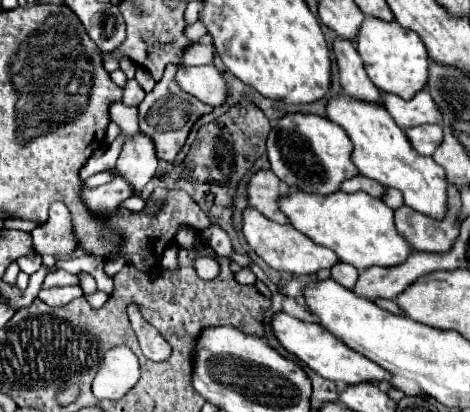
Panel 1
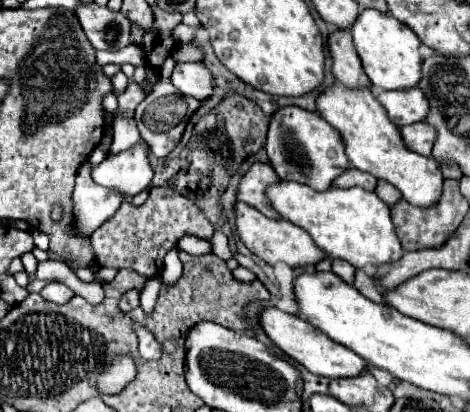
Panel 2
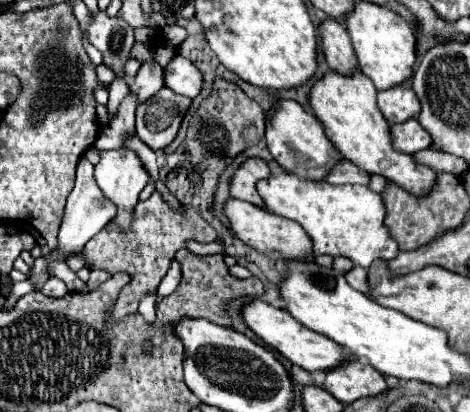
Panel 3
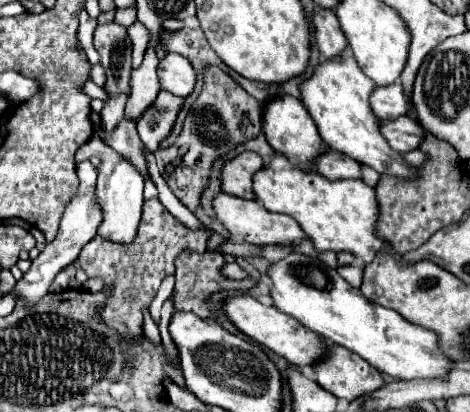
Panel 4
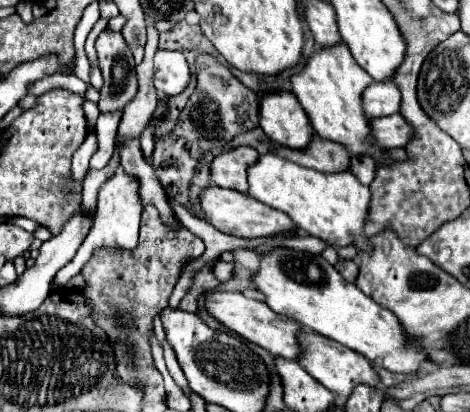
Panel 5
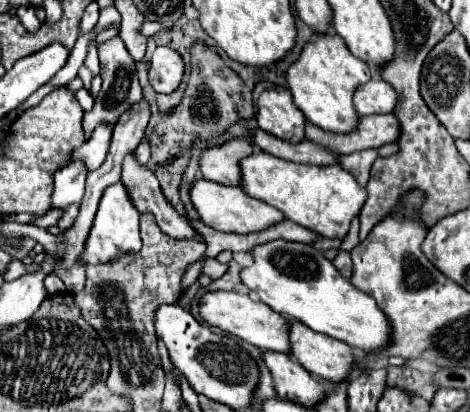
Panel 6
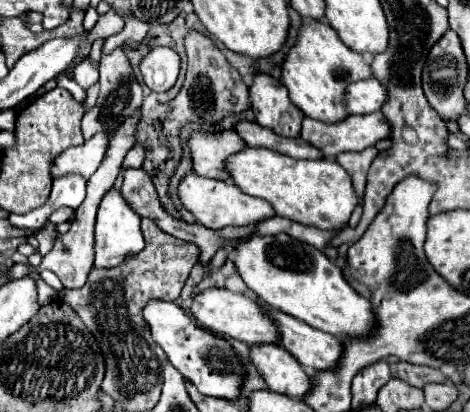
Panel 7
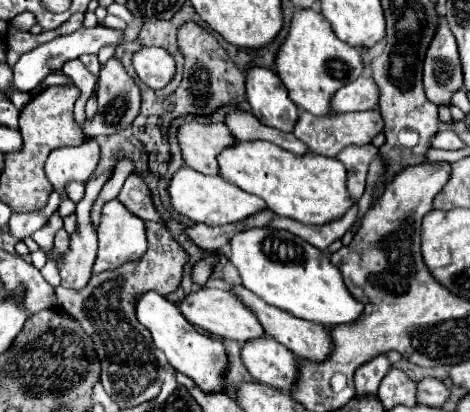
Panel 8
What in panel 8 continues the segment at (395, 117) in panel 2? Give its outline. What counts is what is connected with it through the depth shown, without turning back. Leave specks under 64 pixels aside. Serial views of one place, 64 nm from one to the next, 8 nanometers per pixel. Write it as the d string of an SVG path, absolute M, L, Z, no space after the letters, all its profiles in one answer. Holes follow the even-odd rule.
M360 76L332 96L332 112L372 110L378 104L378 86L370 76Z

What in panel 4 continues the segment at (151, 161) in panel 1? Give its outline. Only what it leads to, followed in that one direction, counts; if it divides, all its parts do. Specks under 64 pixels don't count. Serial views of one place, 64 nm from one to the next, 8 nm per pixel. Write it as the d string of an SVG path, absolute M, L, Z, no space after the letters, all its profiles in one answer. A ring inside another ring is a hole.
M96 132L89 141L79 147L75 153L75 160L76 156L79 156L79 150L92 151L102 158L102 164L98 168L98 184L96 184L96 196L98 196L98 204L102 208L102 222L98 226L96 236L100 236L104 240L112 240L116 244L132 244L132 240L136 238L136 232L138 232L142 204L144 204L144 198L142 198L144 178L128 160L124 160L118 152L105 145Z

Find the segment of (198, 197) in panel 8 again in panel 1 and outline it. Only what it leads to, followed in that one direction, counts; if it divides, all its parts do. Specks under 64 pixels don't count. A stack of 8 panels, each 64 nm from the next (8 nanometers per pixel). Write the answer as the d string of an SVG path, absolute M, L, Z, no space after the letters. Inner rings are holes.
M246 208L242 214L242 234L244 234L248 246L268 266L272 266L276 270L286 270L290 274L314 274L320 268L332 268L338 262L338 256L332 250L328 250L324 246L316 246L316 242L308 240L308 236L304 236L302 232L296 232L290 224L282 226L278 222L272 222L254 208Z

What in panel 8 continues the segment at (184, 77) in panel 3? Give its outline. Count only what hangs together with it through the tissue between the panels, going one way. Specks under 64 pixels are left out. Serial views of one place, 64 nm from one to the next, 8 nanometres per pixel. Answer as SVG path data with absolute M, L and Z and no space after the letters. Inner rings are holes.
M142 46L132 56L132 64L140 80L150 88L164 88L174 76L174 58L158 46Z

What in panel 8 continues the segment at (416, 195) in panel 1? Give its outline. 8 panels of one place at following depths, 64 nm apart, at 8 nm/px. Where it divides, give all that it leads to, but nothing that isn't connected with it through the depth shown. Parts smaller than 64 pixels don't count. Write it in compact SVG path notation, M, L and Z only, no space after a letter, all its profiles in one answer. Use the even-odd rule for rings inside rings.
M314 8L294 10L288 36L284 44L280 46L280 50L276 52L274 64L276 64L278 76L288 88L290 100L300 110L308 110L316 116L328 114L332 94L344 84L356 80L364 70L358 48L352 48L350 44L336 40L336 34L332 32L328 20L324 20L324 16L320 16L320 12Z

